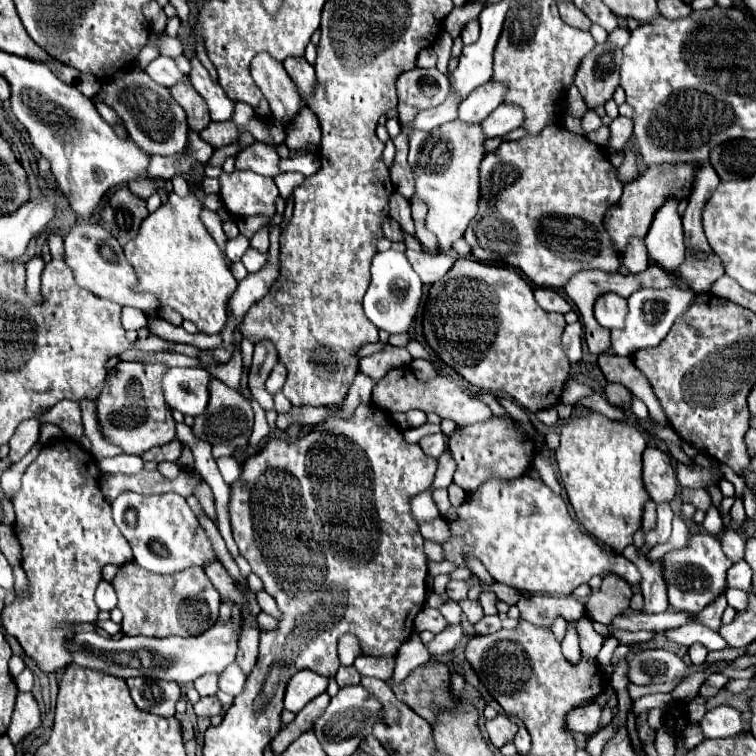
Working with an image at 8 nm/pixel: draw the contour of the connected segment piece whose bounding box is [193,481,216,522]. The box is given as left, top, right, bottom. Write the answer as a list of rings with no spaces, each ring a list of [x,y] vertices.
[[[201,481],[195,488],[193,495],[197,497],[197,500],[201,503],[201,506],[203,507],[203,510],[205,511],[207,516],[213,522],[215,522],[215,499],[210,486],[205,481]]]

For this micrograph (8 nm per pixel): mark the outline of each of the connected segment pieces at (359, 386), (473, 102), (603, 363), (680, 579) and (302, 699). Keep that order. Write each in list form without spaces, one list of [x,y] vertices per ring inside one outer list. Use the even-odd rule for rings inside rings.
[[[357,371],[357,375],[355,375],[355,379],[353,379],[353,383],[351,383],[348,390],[345,405],[343,405],[343,409],[341,409],[339,415],[351,415],[351,411],[353,411],[357,405],[369,403],[369,401],[371,401],[373,385],[375,385],[375,381],[373,381],[369,375]]]
[[[489,81],[483,87],[477,87],[467,101],[459,105],[457,119],[463,123],[481,123],[493,109],[497,109],[503,101],[503,87],[501,83]]]
[[[603,353],[603,355],[599,355],[597,363],[599,363],[601,371],[605,373],[607,381],[623,383],[633,395],[637,395],[649,407],[649,417],[653,421],[657,421],[661,425],[669,425],[647,379],[643,377],[641,371],[637,371],[637,367],[633,365],[633,361],[629,357],[621,357],[615,353]]]
[[[693,531],[687,547],[669,551],[663,557],[661,565],[663,565],[663,579],[667,583],[669,605],[677,611],[701,611],[719,593],[725,591],[725,587],[727,587],[725,573],[733,563],[721,551],[721,543],[717,537],[713,537],[709,533]]]
[[[299,671],[291,677],[285,691],[285,709],[299,713],[311,699],[325,693],[329,685],[327,677],[321,677],[313,671]]]

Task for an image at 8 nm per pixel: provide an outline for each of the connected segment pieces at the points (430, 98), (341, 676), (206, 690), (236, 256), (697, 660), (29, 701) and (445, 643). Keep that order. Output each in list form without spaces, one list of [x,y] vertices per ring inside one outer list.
[[[409,69],[397,79],[399,123],[407,123],[419,111],[441,105],[449,95],[449,79],[439,69]]]
[[[341,665],[339,671],[337,671],[337,675],[335,675],[335,681],[337,681],[339,687],[355,685],[355,683],[359,683],[359,679],[361,679],[361,675],[357,673],[355,667],[343,667],[343,665]]]
[[[209,673],[209,675],[201,675],[195,681],[195,689],[199,691],[201,697],[207,695],[215,695],[219,691],[219,673]]]
[[[239,235],[239,237],[227,241],[227,245],[225,245],[225,255],[229,257],[231,263],[235,263],[235,261],[241,259],[241,255],[243,255],[247,249],[249,249],[249,239],[243,237],[243,235]]]
[[[695,643],[689,647],[689,657],[695,665],[703,665],[705,663],[705,655],[707,655],[707,647],[703,647],[701,643]]]
[[[19,691],[17,693],[17,705],[15,705],[15,711],[13,711],[13,719],[11,719],[11,727],[7,731],[7,737],[11,739],[13,745],[17,745],[27,733],[37,729],[39,723],[41,723],[39,705],[37,705],[33,693]]]
[[[449,625],[445,631],[437,633],[433,641],[427,643],[427,649],[431,655],[443,655],[443,653],[453,651],[461,639],[463,639],[463,627],[461,625]]]

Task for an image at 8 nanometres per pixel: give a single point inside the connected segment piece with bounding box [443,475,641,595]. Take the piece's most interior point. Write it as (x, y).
(520, 530)

